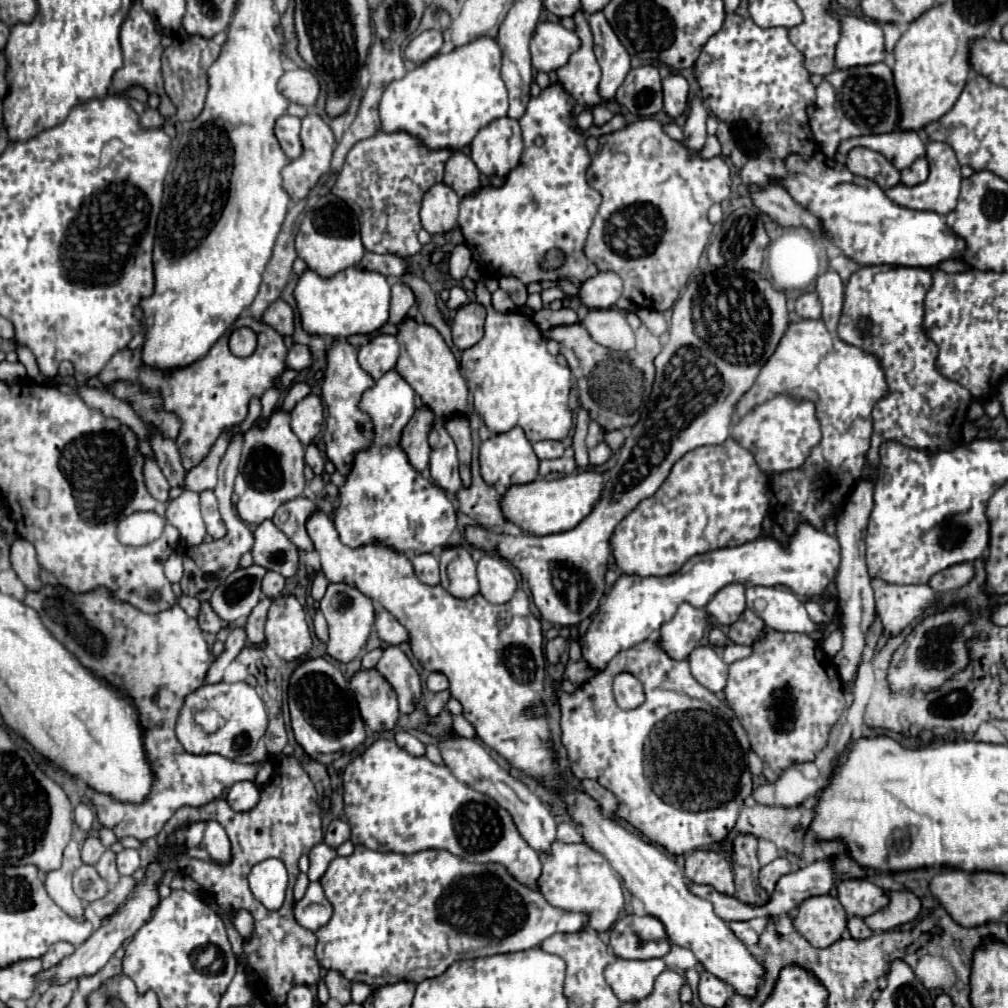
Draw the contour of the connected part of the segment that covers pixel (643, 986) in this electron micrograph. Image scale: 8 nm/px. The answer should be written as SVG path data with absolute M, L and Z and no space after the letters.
M617 958L605 968L605 980L621 1002L633 1002L651 994L655 978L665 968L667 966L661 958L655 960Z

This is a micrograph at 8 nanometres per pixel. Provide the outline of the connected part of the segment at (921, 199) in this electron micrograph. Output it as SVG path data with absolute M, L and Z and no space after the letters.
M929 142L927 146L927 162L929 162L929 178L923 184L917 186L895 186L887 190L887 196L895 200L897 204L903 204L907 208L915 210L935 210L937 214L945 216L957 206L959 188L961 188L961 168L955 158L955 152L949 144L943 142Z

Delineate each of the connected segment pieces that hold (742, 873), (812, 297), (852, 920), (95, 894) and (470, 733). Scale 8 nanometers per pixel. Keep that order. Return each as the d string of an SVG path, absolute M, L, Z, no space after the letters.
M737 834L733 838L733 852L731 852L731 864L735 872L735 896L747 904L765 904L767 892L761 888L757 874L759 874L759 860L757 860L757 838L753 834Z
M801 294L795 302L795 312L801 318L821 318L821 304L817 294Z
M849 916L847 920L847 928L849 928L849 934L857 940L863 940L863 938L869 938L873 934L873 930L863 922L863 918L859 916Z
M91 864L79 866L79 870L73 876L73 888L75 894L85 902L99 900L109 892L109 884L97 874L97 870Z
M453 716L453 730L463 738L475 738L475 728L465 720L465 716Z

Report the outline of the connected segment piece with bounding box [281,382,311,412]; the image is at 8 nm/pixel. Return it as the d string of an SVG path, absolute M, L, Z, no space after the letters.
M295 382L295 384L289 388L287 398L285 398L285 402L283 402L281 408L287 410L287 412L291 412L291 410L295 408L295 404L297 404L299 400L303 400L309 392L311 392L311 390L309 390L309 384L307 384L307 382Z

